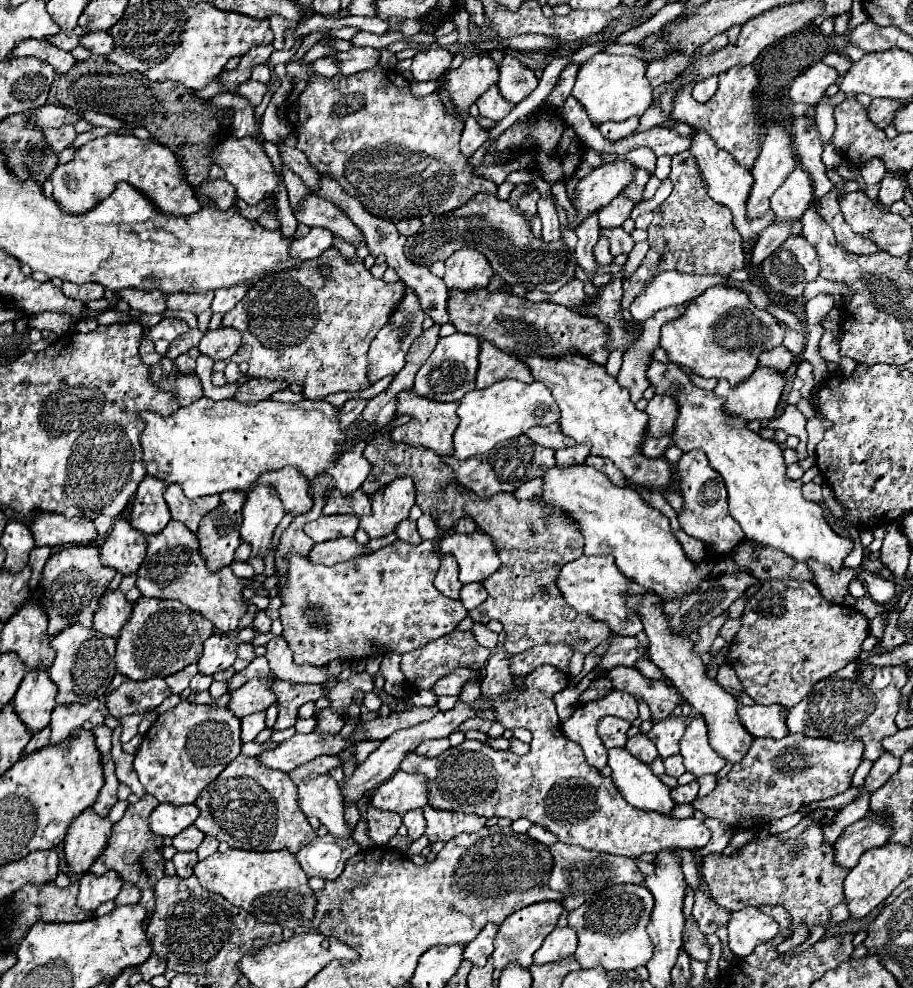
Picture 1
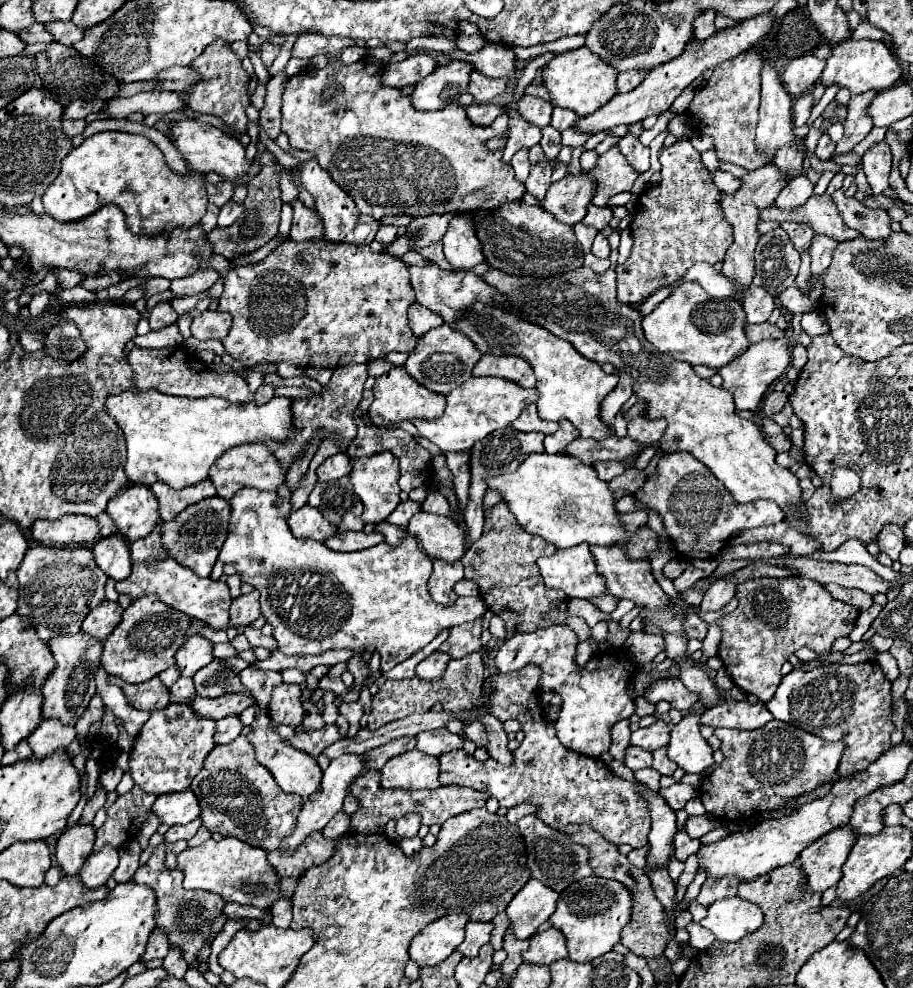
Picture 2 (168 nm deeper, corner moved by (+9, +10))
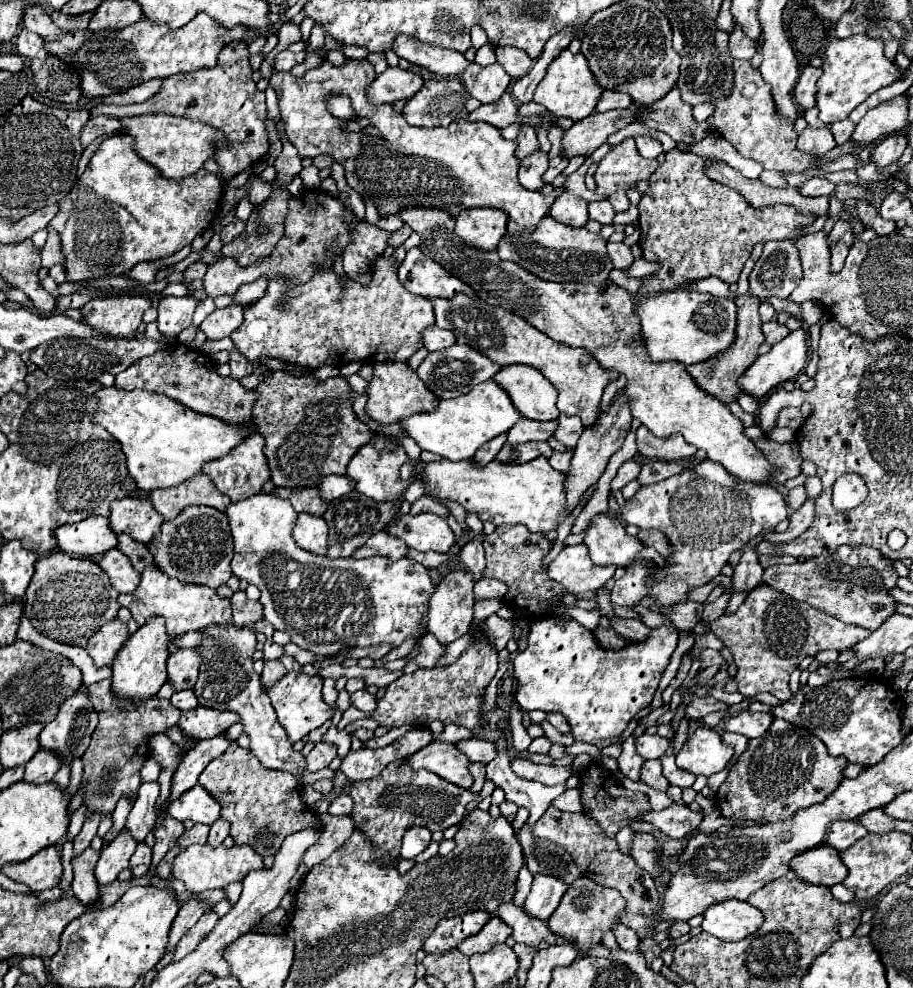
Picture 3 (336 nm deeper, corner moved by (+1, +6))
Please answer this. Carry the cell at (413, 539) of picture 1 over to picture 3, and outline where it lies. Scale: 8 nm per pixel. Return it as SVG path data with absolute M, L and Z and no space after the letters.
M421 496L417 502L411 504L411 516L417 516L421 512L431 512L431 514L439 514L439 516L445 516L449 514L449 510L443 506L443 504L437 504L435 500L431 500L429 496Z

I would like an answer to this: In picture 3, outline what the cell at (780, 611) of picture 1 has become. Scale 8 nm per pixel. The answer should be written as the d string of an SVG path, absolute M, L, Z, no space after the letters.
M767 584L747 592L745 602L735 614L711 622L711 632L733 652L739 692L747 698L753 698L759 692L769 692L781 702L791 698L789 674L805 656L813 656L821 650L843 652L869 634L867 628L845 624L819 608L811 608L807 602L791 600L789 596L783 596L783 592L775 592L775 588Z

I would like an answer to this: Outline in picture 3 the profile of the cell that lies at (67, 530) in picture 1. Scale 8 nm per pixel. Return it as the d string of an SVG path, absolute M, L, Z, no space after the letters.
M91 516L77 524L63 524L53 536L57 538L57 548L73 556L105 554L117 546L117 536L105 516Z

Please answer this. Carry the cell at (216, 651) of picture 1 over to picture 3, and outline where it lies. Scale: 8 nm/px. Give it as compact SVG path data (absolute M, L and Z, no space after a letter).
M183 648L169 656L167 660L169 678L167 680L173 682L175 690L193 688L199 676L199 668L201 668L201 658L199 658L197 648Z

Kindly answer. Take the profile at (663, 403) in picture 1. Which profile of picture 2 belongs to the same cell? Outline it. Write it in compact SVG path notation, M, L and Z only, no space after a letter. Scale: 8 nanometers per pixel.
M635 404L627 410L625 420L627 420L627 428L629 428L629 438L639 442L641 446L659 444L665 428L667 428L667 422L643 420L643 416L639 416L639 404Z

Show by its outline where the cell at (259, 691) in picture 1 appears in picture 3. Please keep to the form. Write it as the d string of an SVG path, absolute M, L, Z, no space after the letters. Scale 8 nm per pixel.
M197 706L197 708L181 714L179 726L181 726L183 734L205 740L205 738L221 734L235 722L239 722L239 716L235 716L233 712L215 712L211 708Z

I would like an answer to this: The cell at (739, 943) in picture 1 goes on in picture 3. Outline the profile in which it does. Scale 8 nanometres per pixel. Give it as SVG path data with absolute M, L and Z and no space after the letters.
M727 900L723 904L709 906L703 912L701 928L723 942L739 942L757 932L763 920L761 910L751 904Z

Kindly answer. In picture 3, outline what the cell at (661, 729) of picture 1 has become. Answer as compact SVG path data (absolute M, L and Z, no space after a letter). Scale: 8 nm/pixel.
M641 734L639 738L637 738L637 752L645 758L645 760L653 760L653 758L661 758L665 752L667 752L667 748L669 748L669 744L671 744L671 740L667 740L667 738L661 738L661 736L657 736L657 734Z

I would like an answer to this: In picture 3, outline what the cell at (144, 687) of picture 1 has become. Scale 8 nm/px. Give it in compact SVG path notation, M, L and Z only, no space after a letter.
M101 680L97 684L89 686L89 696L93 702L95 712L99 714L99 724L93 732L91 744L87 752L81 756L85 764L83 772L83 784L87 786L85 804L91 812L109 814L115 810L115 804L121 796L135 796L141 778L139 770L141 764L147 760L147 738L149 734L165 732L169 726L175 726L179 722L179 708L173 708L169 700L151 696L147 700L125 700L113 694L111 680Z

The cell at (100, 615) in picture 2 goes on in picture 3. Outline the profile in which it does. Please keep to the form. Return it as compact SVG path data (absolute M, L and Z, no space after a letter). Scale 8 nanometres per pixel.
M115 618L91 636L85 650L93 658L95 666L111 666L117 650L127 642L127 638L129 638L127 624L121 622L119 618Z

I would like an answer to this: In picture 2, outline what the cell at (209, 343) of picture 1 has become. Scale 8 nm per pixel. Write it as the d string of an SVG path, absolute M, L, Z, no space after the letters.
M205 310L191 322L191 332L197 340L217 338L223 340L231 328L231 314L221 310Z

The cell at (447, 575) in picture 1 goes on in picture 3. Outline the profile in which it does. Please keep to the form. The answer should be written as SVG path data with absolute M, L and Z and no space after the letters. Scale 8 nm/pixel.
M453 570L447 576L441 578L441 584L435 588L431 600L429 600L429 622L427 622L427 630L433 632L433 636L441 642L441 644L449 644L453 640L457 640L459 636L467 634L471 630L471 618L473 618L473 606L475 606L475 598L473 598L473 580L471 576L467 576L467 572L463 570Z

